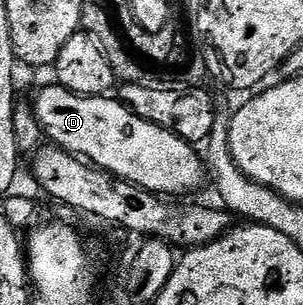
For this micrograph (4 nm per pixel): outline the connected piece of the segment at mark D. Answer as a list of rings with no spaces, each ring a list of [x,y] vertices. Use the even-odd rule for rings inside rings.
[[[51,85],[32,99],[32,106],[43,136],[53,146],[63,147],[101,171],[134,183],[145,191],[163,197],[178,197],[174,195],[186,195],[196,190],[202,178],[207,178],[203,156],[194,152],[197,151],[195,144],[186,143],[160,125],[152,125],[152,121],[136,117],[136,113],[129,111],[117,98],[74,95],[68,89]]]

